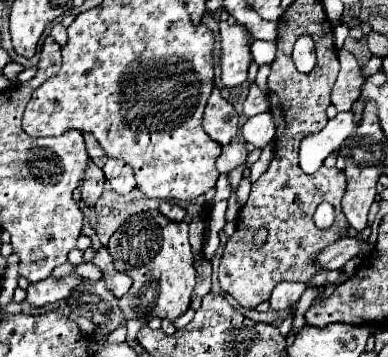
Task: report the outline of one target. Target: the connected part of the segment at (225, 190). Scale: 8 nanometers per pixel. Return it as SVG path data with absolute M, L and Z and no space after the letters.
M221 174L216 182L216 199L214 201L228 200L230 197L230 184L228 175Z

